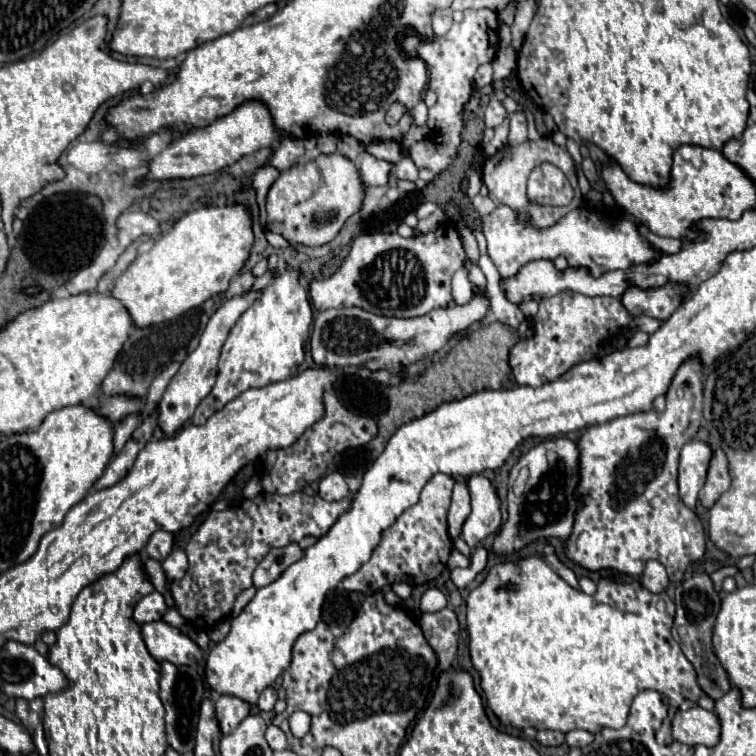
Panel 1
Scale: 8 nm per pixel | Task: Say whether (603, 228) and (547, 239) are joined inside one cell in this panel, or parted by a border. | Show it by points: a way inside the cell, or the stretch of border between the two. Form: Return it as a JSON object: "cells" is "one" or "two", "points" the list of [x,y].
{"cells":"one","points":[[600,232],[582,228]]}

